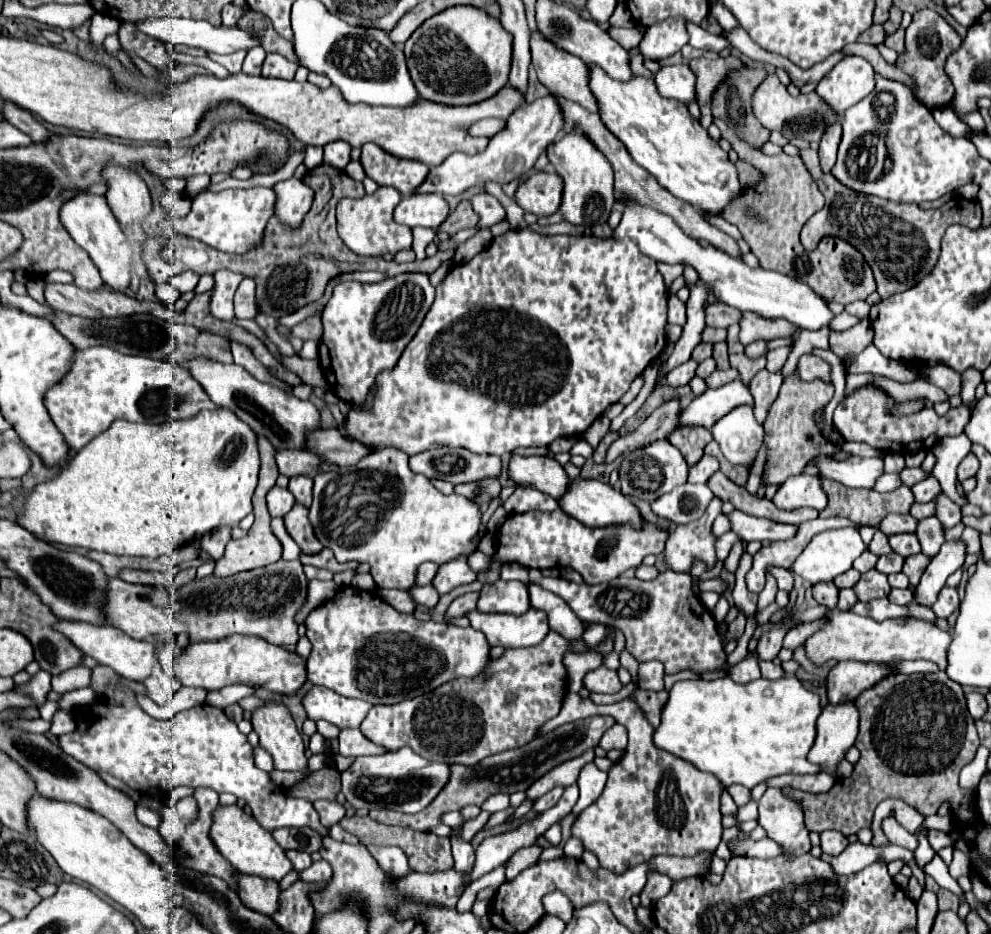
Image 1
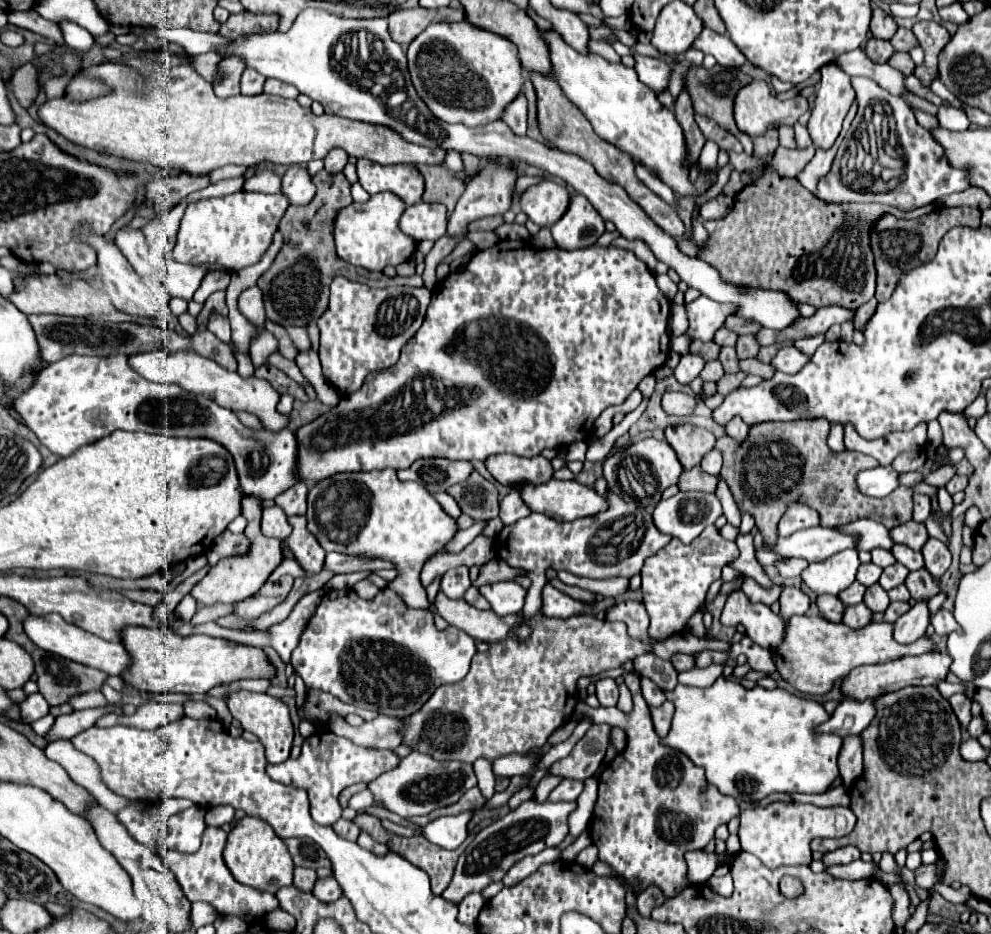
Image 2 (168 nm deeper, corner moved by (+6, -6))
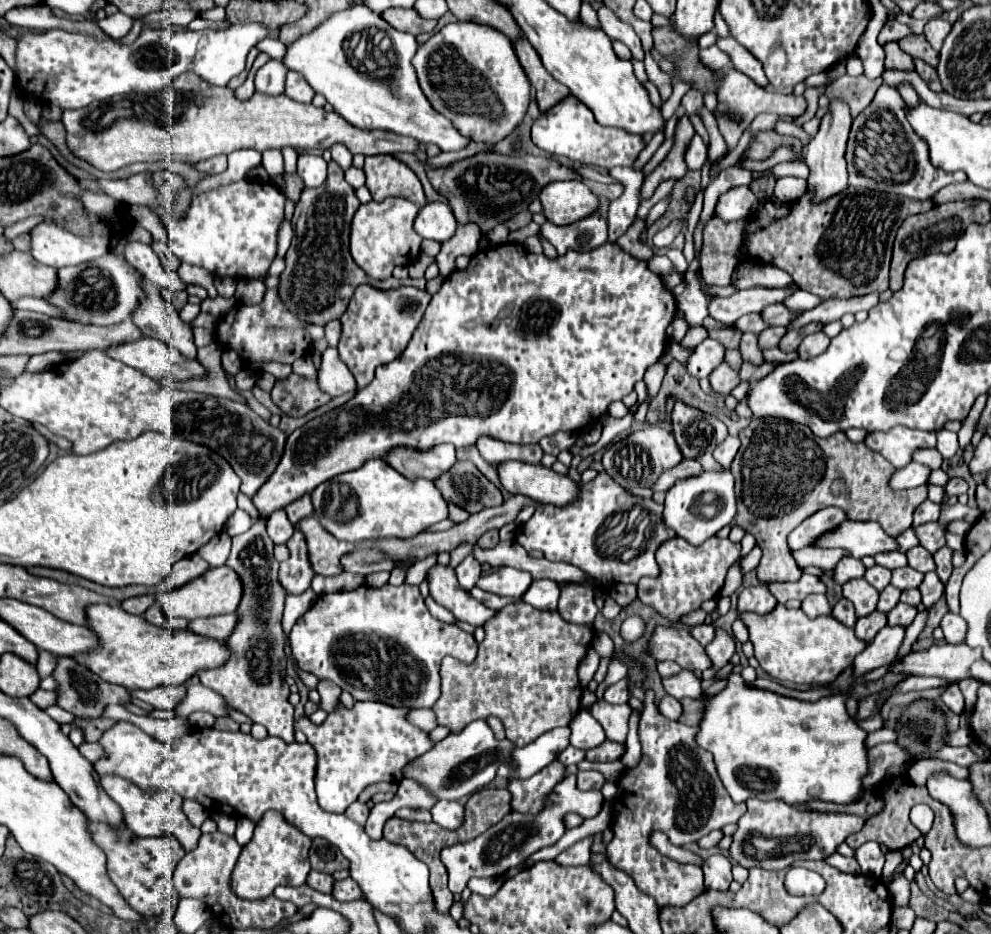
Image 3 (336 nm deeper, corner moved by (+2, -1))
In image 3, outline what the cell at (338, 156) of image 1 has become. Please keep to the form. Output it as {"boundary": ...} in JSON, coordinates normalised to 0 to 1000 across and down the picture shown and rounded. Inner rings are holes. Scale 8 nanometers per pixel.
{"boundary":[[[339,153],[339,155],[333,157],[333,162],[335,162],[335,170],[337,170],[345,181],[351,181],[351,179],[355,177],[355,164],[353,164],[347,155]]]}

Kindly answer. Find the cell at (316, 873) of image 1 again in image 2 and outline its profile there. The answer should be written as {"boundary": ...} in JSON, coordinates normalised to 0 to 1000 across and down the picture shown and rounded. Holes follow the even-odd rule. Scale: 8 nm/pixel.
{"boundary":[[[323,940],[315,953],[317,959],[321,959],[325,966],[337,966],[345,961],[345,951],[337,940]]]}

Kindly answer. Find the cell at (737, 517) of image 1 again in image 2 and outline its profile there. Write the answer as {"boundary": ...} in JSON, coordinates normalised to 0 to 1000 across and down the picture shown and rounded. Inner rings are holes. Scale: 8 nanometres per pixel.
{"boundary":[[[823,563],[817,567],[807,567],[797,576],[785,576],[779,591],[785,591],[789,595],[811,597],[815,602],[829,602],[854,587],[864,589],[864,585],[866,585],[864,572],[854,572],[846,565]]]}

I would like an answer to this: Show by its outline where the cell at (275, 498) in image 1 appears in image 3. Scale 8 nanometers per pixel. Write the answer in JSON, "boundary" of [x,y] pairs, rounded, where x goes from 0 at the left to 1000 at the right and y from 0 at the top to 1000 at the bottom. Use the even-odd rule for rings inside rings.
{"boundary":[[[287,545],[276,547],[270,554],[270,560],[268,562],[270,562],[270,573],[272,573],[272,577],[276,581],[289,581],[295,575],[295,571],[297,571],[297,564],[293,562]]]}

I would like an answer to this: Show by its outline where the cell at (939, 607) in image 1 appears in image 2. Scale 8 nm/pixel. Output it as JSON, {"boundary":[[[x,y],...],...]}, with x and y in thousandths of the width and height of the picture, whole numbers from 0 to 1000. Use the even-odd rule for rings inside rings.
{"boundary":[[[947,653],[947,655],[938,662],[938,668],[942,670],[942,675],[945,675],[947,681],[957,681],[959,677],[967,677],[967,675],[969,675],[967,666],[963,664],[963,657],[957,655],[957,653]]]}

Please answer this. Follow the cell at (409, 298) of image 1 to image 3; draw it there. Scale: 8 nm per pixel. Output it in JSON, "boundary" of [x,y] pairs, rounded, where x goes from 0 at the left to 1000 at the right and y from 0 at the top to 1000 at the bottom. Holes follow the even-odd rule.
{"boundary":[[[361,305],[357,318],[353,320],[349,333],[343,339],[345,357],[341,367],[341,380],[355,397],[363,416],[377,406],[377,395],[381,391],[390,391],[406,380],[432,324],[434,314],[430,309],[402,307],[387,312],[375,305]]]}

